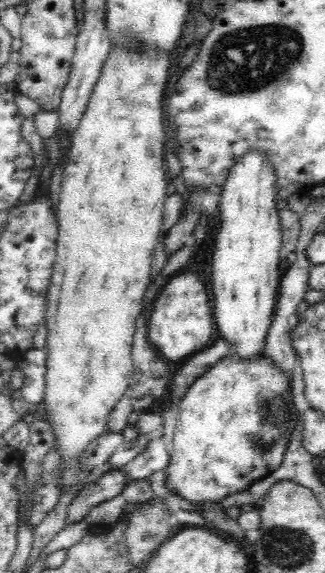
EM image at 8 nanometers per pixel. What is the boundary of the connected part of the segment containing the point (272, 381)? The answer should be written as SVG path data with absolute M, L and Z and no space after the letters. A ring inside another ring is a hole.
M234 353L223 357L194 380L176 407L177 426L163 480L168 491L195 505L220 502L273 472L282 463L286 443L294 431L296 413L300 414L299 406L294 409L294 399L286 381L288 376L280 372L268 356L240 360Z

